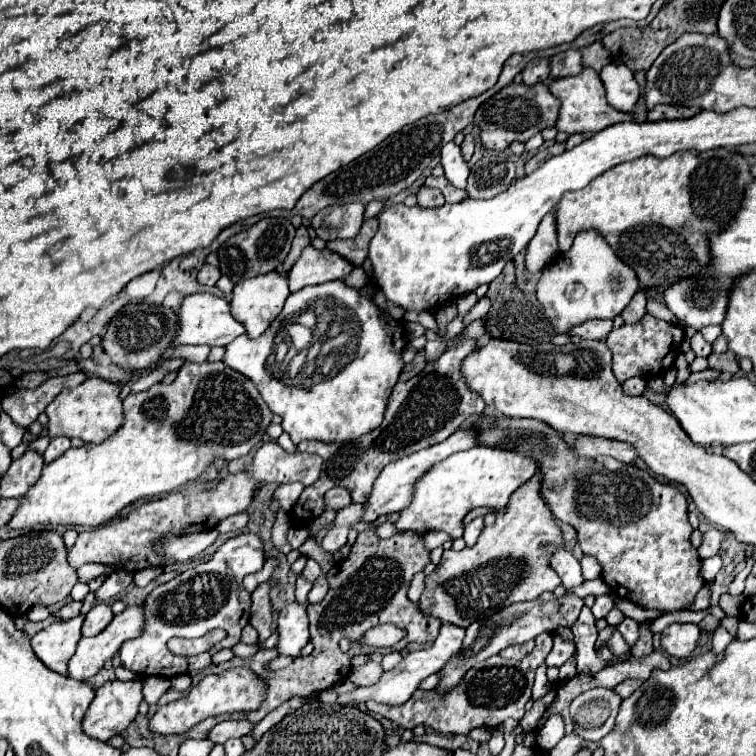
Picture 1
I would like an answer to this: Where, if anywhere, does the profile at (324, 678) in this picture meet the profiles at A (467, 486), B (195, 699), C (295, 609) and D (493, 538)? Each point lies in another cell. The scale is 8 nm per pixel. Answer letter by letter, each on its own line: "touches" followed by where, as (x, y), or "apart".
A: touches (411, 530)
B: touches (253, 674)
C: touches (308, 622)
D: touches (428, 614)

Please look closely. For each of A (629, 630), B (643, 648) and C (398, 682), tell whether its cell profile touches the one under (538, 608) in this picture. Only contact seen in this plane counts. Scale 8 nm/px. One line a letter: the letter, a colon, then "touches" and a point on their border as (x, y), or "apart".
A: apart
B: apart
C: touches (455, 653)

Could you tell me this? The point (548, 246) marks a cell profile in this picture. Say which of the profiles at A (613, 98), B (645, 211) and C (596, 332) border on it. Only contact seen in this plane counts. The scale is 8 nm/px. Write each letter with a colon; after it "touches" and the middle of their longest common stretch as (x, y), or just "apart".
A: apart
B: touches (556, 231)
C: apart

